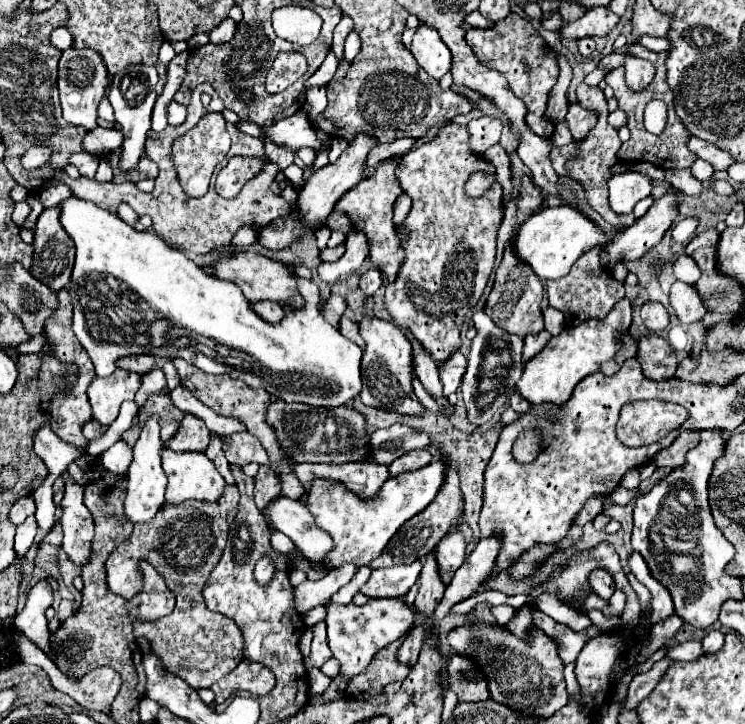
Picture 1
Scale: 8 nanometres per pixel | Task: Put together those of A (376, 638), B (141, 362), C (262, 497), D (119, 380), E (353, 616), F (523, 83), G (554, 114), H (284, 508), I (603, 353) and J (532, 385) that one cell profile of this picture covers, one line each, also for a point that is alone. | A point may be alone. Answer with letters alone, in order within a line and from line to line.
A E
B
C
D
F
G
H
I J

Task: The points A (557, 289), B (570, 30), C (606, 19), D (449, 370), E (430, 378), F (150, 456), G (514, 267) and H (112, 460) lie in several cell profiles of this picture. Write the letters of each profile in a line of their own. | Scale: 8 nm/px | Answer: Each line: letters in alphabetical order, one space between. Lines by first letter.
A
B C
D
E
F
G
H

